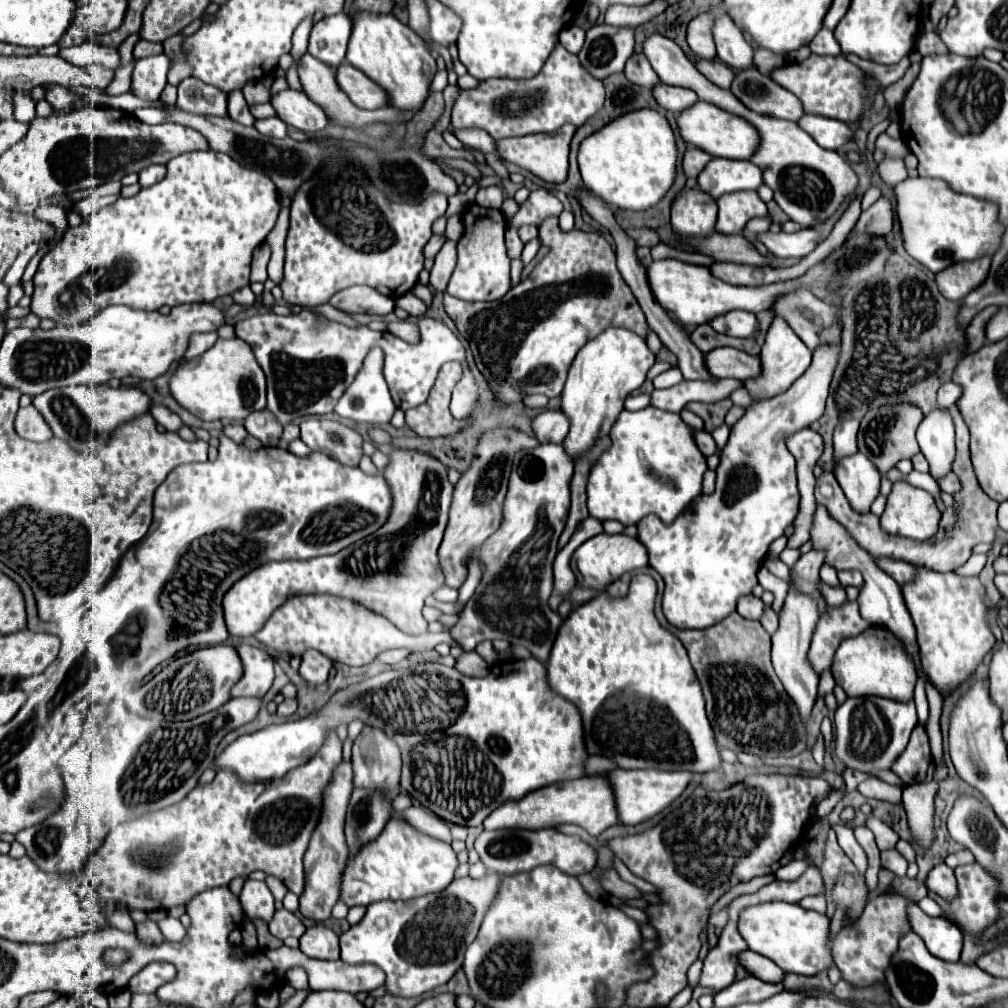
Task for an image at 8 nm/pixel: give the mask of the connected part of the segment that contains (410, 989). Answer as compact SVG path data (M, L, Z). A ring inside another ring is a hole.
M487 874L479 880L457 878L445 890L427 894L425 898L413 898L409 902L375 902L367 906L367 914L355 926L341 934L341 960L347 964L375 964L385 972L383 988L387 994L401 998L415 998L423 992L431 992L437 986L449 982L449 978L461 968L465 946L473 942L481 926L481 918L489 908L493 894L497 892L501 876Z

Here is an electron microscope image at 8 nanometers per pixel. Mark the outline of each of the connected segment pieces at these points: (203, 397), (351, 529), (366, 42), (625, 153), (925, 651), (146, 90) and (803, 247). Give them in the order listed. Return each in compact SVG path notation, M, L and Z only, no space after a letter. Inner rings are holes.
M217 338L215 346L197 358L183 360L169 378L171 396L201 420L245 420L249 412L265 408L265 374L251 346L241 338Z
M221 436L217 460L177 466L157 488L153 524L147 536L121 558L113 578L105 586L105 594L113 594L113 598L149 598L153 594L161 602L173 634L189 634L193 646L223 644L229 632L221 602L239 578L271 560L307 560L337 554L379 530L389 520L391 506L391 488L381 472L365 474L361 468L345 466L321 452L299 458L281 448L263 446L259 450L247 450Z
M365 10L353 12L353 32L345 60L389 90L389 96L393 98L391 106L413 112L423 108L429 84L437 72L435 58L409 26L401 24L395 14L373 14Z
M649 108L617 118L579 146L579 170L585 188L609 206L633 212L655 206L673 186L677 172L677 144L667 118Z
M917 566L915 578L901 586L907 610L917 628L921 662L929 680L941 694L957 688L971 676L983 656L993 648L995 636L989 628L989 606L985 604L985 586L979 576L959 576L955 572L933 572Z
M165 54L139 60L131 78L133 94L141 100L157 100L167 84L167 72L171 64L171 58Z
M803 228L795 234L787 232L765 232L759 238L767 250L779 258L805 258L809 252L817 248L817 244L823 240L823 236L815 228Z

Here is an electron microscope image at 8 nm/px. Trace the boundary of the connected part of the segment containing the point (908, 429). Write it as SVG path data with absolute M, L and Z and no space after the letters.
M901 402L901 404L885 404L885 406L873 406L861 420L859 428L859 450L873 460L873 464L881 470L881 474L889 472L899 460L913 458L919 452L919 444L915 440L915 430L919 422L923 420L923 412L917 404Z

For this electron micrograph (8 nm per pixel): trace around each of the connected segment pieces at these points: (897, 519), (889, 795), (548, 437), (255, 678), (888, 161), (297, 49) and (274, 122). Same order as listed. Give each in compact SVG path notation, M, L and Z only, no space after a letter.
M895 482L881 516L881 528L891 536L929 540L937 532L941 512L935 498L907 482Z
M869 778L869 780L861 782L857 786L857 790L865 798L877 798L877 800L887 800L887 802L901 802L901 792L903 792L899 786L891 786L877 778Z
M543 410L533 418L533 430L541 444L563 444L569 432L569 418L561 410Z
M241 644L237 646L241 664L243 664L243 676L241 680L231 688L231 698L239 696L255 696L261 698L273 684L273 658L265 654L261 648Z
M885 158L879 164L879 174L881 174L883 182L887 182L887 184L899 184L899 182L909 178L907 168L905 168L901 158Z
M307 18L305 22L301 22L301 26L297 26L297 30L293 32L293 48L291 48L291 56L303 56L303 54L307 52L309 32L311 32L311 18Z
M277 116L275 118L265 118L265 120L257 120L255 128L261 134L271 136L271 138L285 138L287 136L287 124L283 120L279 120Z

